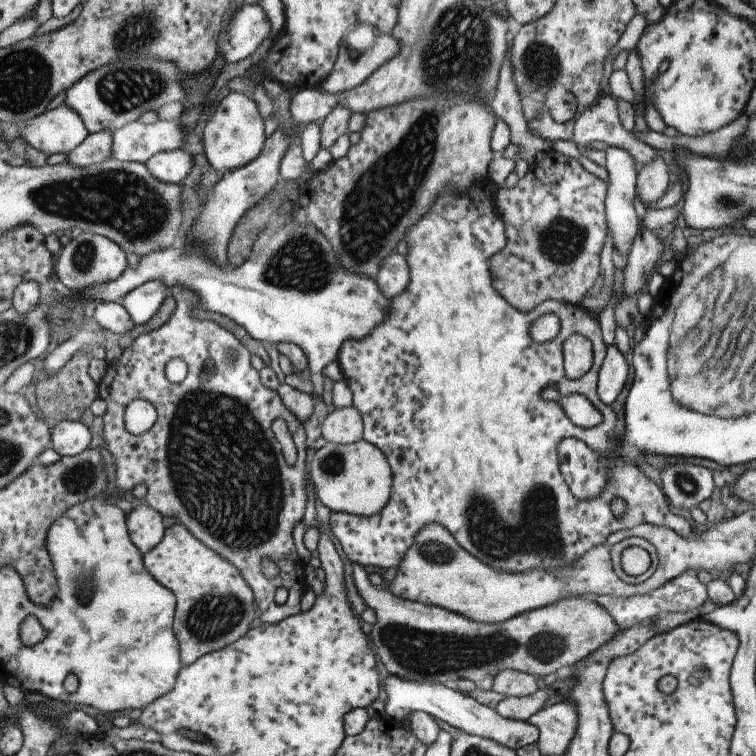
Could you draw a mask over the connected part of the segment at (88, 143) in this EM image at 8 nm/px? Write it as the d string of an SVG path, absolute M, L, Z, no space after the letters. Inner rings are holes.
M99 130L99 132L89 133L71 152L66 156L65 163L71 163L78 167L103 162L111 156L110 130Z

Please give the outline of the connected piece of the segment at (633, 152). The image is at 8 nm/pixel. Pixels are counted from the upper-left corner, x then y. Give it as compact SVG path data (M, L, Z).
M601 95L592 105L585 107L580 113L575 115L574 127L572 130L572 141L577 148L585 147L593 140L605 142L608 147L615 147L627 151L635 160L646 165L653 161L660 152L640 140L637 140L628 129L626 129L619 120L616 109L616 100L611 95Z

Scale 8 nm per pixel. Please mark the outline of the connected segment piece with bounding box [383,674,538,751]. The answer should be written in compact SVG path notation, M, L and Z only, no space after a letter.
M383 675L385 677L385 716L395 721L402 721L407 714L415 711L423 711L434 719L447 722L449 726L462 730L463 733L477 735L484 739L491 739L501 746L511 750L531 746L538 741L538 730L528 720L506 719L497 714L495 709L480 704L471 697L458 693L457 689L451 685L439 683L418 683L397 678L393 675Z

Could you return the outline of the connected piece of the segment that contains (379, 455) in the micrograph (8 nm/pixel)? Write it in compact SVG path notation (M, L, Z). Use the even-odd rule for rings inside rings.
M362 438L346 445L325 443L315 451L309 466L316 497L330 511L371 516L379 512L389 498L392 483L389 463L380 449Z

